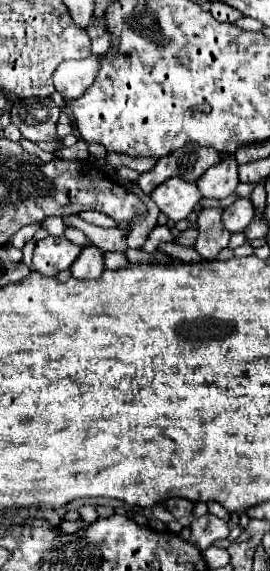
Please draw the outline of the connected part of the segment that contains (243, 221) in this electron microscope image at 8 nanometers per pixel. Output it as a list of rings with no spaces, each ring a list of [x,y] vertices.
[[[237,199],[233,203],[233,209],[229,205],[223,211],[223,225],[231,233],[243,231],[249,225],[249,221],[253,221],[253,203],[251,203],[251,199]]]

